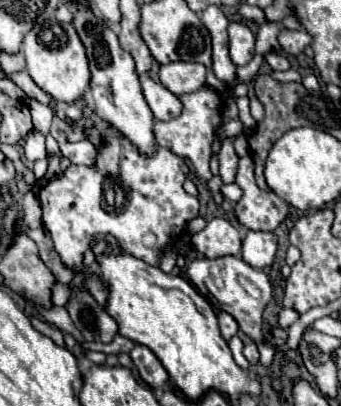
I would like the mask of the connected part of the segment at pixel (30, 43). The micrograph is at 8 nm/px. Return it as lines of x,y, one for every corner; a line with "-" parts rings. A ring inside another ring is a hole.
51,18
39,26
33,26
21,44
21,52
25,54
29,76
57,102
73,104
89,88
89,64
85,48
71,24

